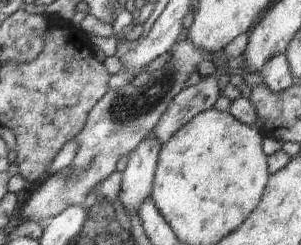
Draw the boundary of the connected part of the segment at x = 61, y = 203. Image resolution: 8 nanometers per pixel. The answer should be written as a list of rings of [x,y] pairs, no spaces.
[[[186,38],[170,52],[167,65],[158,69],[142,88],[132,85],[119,89],[109,88],[88,113],[82,130],[75,136],[77,151],[72,162],[56,175],[49,176],[30,194],[22,206],[22,221],[32,220],[44,227],[69,206],[84,205],[90,190],[116,171],[120,156],[134,151],[148,136],[168,103],[184,88],[184,82],[194,72],[195,66],[198,69],[198,64],[207,59],[208,54],[196,49]]]

